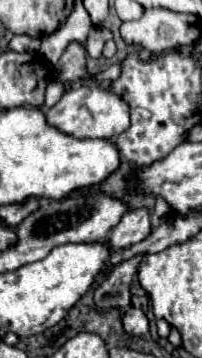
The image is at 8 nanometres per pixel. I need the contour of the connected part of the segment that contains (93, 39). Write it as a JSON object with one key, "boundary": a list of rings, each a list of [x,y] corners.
{"boundary":[[[102,30],[102,32],[96,34],[96,36],[88,36],[88,40],[86,40],[88,56],[90,56],[90,58],[100,58],[100,56],[102,56],[102,48],[104,48],[104,44],[106,44],[108,38],[112,38],[112,34],[110,34],[108,30]]]}

